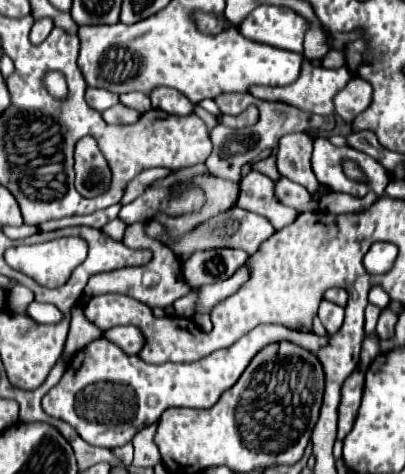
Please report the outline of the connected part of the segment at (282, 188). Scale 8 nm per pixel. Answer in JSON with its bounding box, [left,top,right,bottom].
[275,177,319,213]

